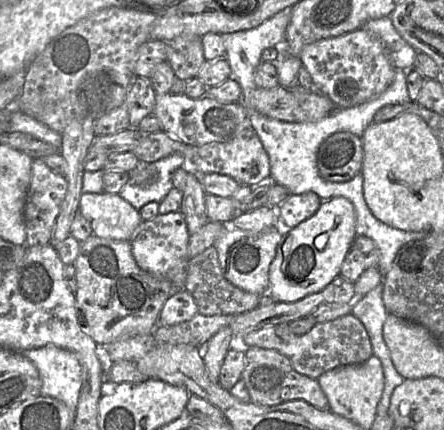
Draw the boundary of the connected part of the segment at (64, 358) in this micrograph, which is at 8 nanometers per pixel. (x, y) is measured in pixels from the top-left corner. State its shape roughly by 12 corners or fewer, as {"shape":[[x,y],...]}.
{"shape":[[53,344],[19,352],[38,369],[41,395],[75,413],[76,355]]}

